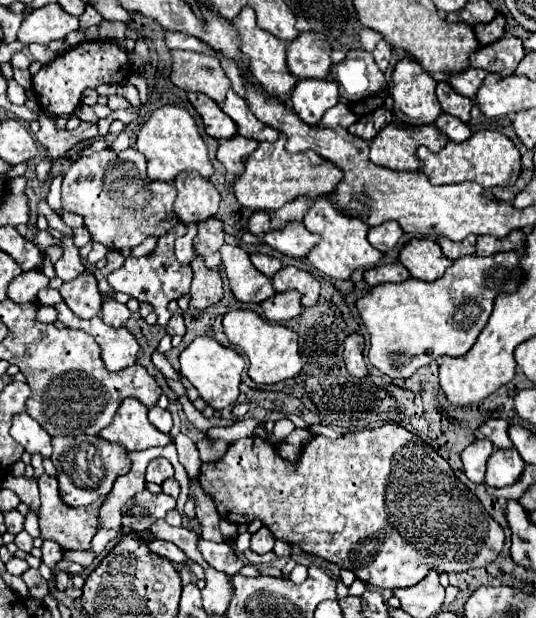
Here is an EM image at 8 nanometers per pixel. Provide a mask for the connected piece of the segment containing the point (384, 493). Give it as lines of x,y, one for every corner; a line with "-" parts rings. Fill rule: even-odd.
386,423
372,431
348,433
338,439
314,435
302,447
302,453
294,463
284,461
274,445
260,437
240,439
228,447
220,461
202,463
198,481
214,499
222,519
236,525
248,525
258,517
276,539
298,545
310,555
350,569
360,581
382,589
412,587
422,581
430,569
452,573
454,555
458,555
458,573
480,569
492,563
504,547
502,527
490,515
486,521
486,509
478,497
454,475
450,465
430,445
398,423
-
424,549
430,549
430,555
424,557

